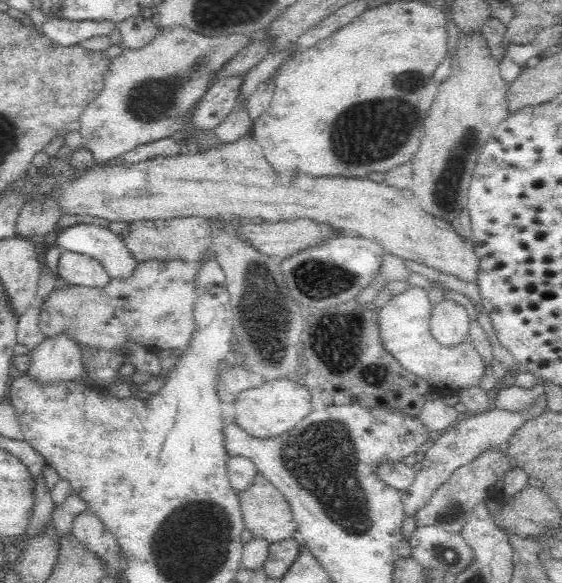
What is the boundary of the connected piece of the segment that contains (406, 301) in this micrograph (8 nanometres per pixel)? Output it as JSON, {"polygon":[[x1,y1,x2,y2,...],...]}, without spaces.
{"polygon":[[412,285,407,292,399,293,388,300,386,306,379,311,378,317,380,340,384,350,400,362,404,369,414,373,414,376,422,377,430,390,438,392,438,396,448,396,477,386,486,371,482,356,468,339,461,345,446,348,436,338,432,338,432,312,432,303,424,288]]}

